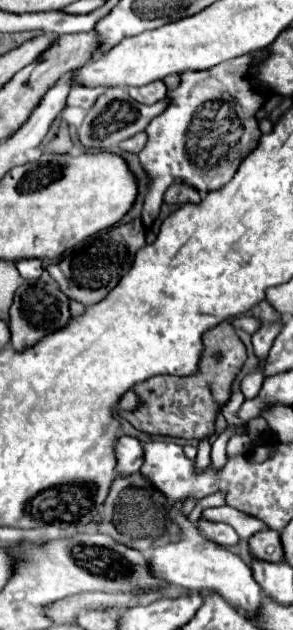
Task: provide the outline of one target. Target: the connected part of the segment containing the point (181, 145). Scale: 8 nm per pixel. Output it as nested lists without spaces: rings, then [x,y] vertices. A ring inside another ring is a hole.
[[[255,52],[247,54],[239,60],[231,60],[231,64],[219,64],[219,68],[211,68],[211,72],[185,72],[181,74],[181,86],[167,96],[171,98],[167,110],[151,120],[147,126],[147,146],[139,152],[139,160],[147,174],[151,176],[151,186],[145,196],[145,208],[143,208],[143,222],[151,226],[151,222],[159,214],[159,206],[163,200],[165,190],[173,180],[183,180],[201,192],[211,192],[227,184],[241,160],[257,146],[261,132],[257,126],[255,112],[265,104],[265,98],[269,94],[269,88],[265,84],[259,84],[253,76],[249,76],[249,62],[251,58],[263,58],[267,52]]]

